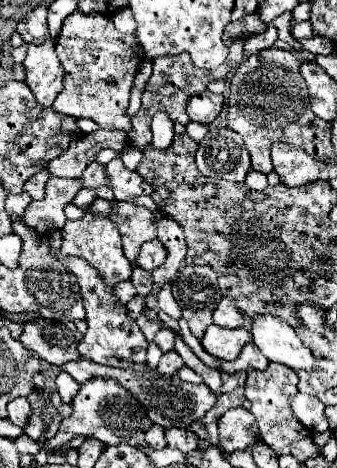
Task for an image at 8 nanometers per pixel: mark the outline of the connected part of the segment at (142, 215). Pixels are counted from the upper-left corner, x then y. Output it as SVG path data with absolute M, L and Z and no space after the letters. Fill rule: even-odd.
M115 200L111 204L115 206L115 212L109 216L109 220L117 224L123 238L125 256L135 266L141 246L147 240L157 238L157 218L151 210L143 206L133 206L129 202L115 202Z

